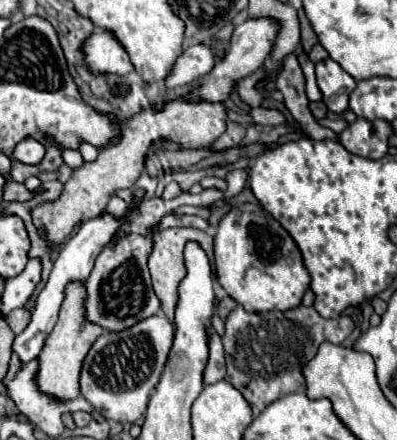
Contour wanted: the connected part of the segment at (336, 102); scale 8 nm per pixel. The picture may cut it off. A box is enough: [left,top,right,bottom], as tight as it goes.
[315,58,357,116]

